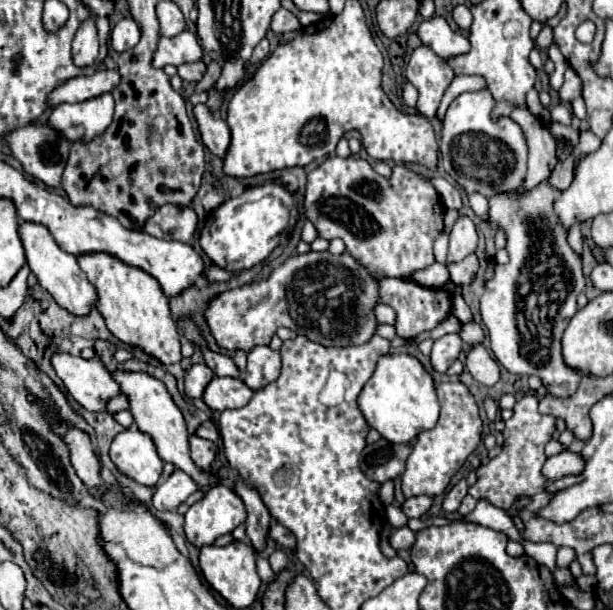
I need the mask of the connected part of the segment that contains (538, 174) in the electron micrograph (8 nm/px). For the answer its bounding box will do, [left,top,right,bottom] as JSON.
[511,109,557,189]

